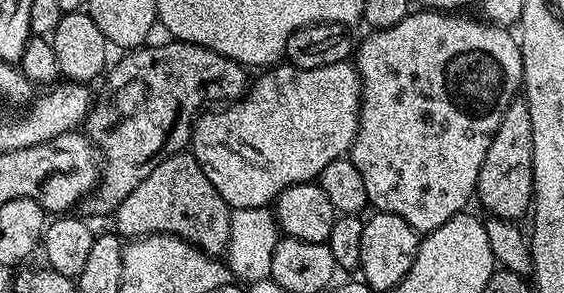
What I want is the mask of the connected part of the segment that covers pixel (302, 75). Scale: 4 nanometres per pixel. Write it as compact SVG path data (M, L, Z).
M350 62L325 65L321 69L275 65L260 75L263 76L248 86L243 98L228 102L222 109L204 110L191 129L190 154L201 165L205 177L213 181L213 189L221 193L232 209L267 207L274 204L286 187L318 180L329 161L342 159L350 152L359 128L363 84Z

